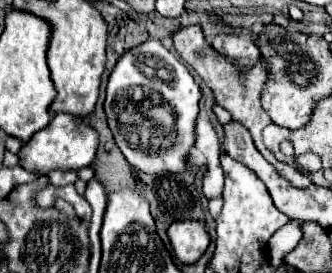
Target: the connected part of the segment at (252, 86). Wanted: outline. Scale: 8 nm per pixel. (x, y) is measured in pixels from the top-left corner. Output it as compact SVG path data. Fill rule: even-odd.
M196 24L196 26L186 26L186 28L176 30L176 32L172 34L172 40L174 40L174 48L176 48L176 52L180 54L180 58L182 58L188 66L192 66L194 72L210 86L210 90L214 92L216 104L220 104L224 110L228 110L228 112L232 114L234 120L242 122L242 124L248 128L248 131L252 134L254 145L260 150L260 154L278 170L278 174L282 174L282 176L284 176L292 186L296 186L296 188L306 188L306 186L310 186L312 182L310 182L310 178L308 178L306 174L298 172L294 166L288 166L288 164L278 162L278 160L272 156L272 152L264 146L262 131L272 122L272 120L268 118L268 114L262 110L262 106L260 106L260 90L262 90L264 82L266 82L266 72L268 72L266 64L264 64L264 62L256 64L256 66L248 72L246 78L240 78L238 72L204 40L202 28L200 28L198 24Z

